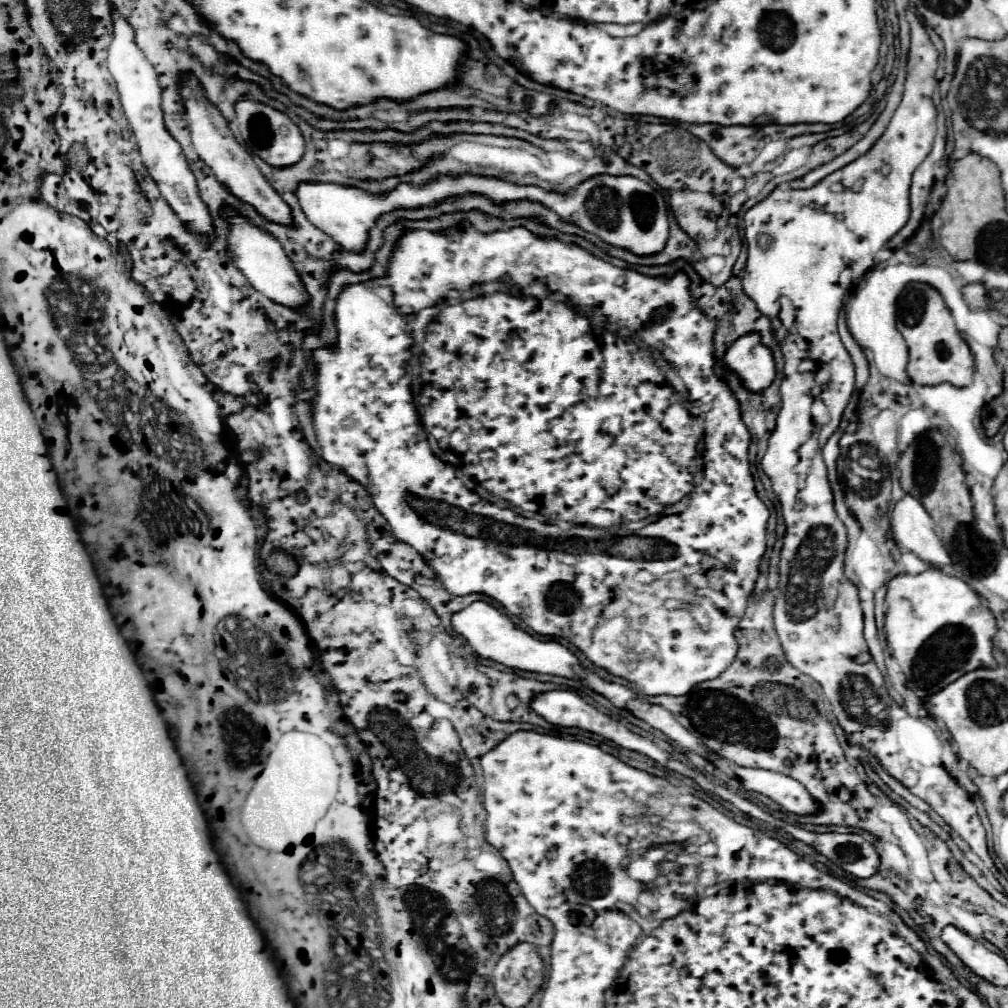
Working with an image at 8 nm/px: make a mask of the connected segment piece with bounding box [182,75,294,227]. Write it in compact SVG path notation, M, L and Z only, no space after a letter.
M188 75L188 79L184 81L182 97L184 97L184 105L186 105L186 117L188 117L188 129L192 135L192 145L196 149L196 153L200 155L200 159L212 169L218 183L224 185L236 199L252 205L256 209L256 213L262 215L266 221L276 223L276 225L286 225L286 227L294 225L292 209L288 207L288 203L282 201L282 197L278 197L278 193L274 193L272 185L264 179L264 175L254 165L252 155L230 133L224 117L218 113L218 109L214 105L210 105L202 97L198 83L192 75Z

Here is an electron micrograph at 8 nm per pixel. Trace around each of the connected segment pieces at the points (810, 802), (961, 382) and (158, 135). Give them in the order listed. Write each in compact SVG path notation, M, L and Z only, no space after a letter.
M722 759L716 763L726 775L738 779L748 791L756 791L770 797L790 813L816 815L822 811L822 805L808 793L808 789L788 775L766 771L766 769L740 767L736 763L722 761Z
M910 283L904 287L898 299L898 331L908 343L910 361L908 377L918 385L950 383L954 387L966 387L972 383L974 359L962 335L958 333L952 313L946 307L942 295L926 283Z
M112 11L112 19L114 19L114 41L108 49L108 69L116 81L120 101L122 101L124 113L128 117L128 123L134 131L142 161L144 161L150 177L156 181L162 197L168 201L168 205L178 215L178 219L186 225L186 229L190 233L194 233L196 237L202 237L204 241L210 243L216 237L210 211L208 211L204 199L200 197L194 173L190 171L180 145L170 137L170 133L164 127L164 121L162 121L158 75L156 75L154 67L144 59L142 51L136 47L134 31L126 23L126 19L122 19L122 15L118 11Z

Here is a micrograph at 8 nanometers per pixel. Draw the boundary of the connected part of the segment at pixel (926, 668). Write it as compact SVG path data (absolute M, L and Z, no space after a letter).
M934 567L920 575L898 575L888 583L886 605L884 629L888 649L900 663L908 687L920 697L938 693L968 671L996 667L992 655L996 619L992 611L982 605L978 593L960 577L946 575Z

